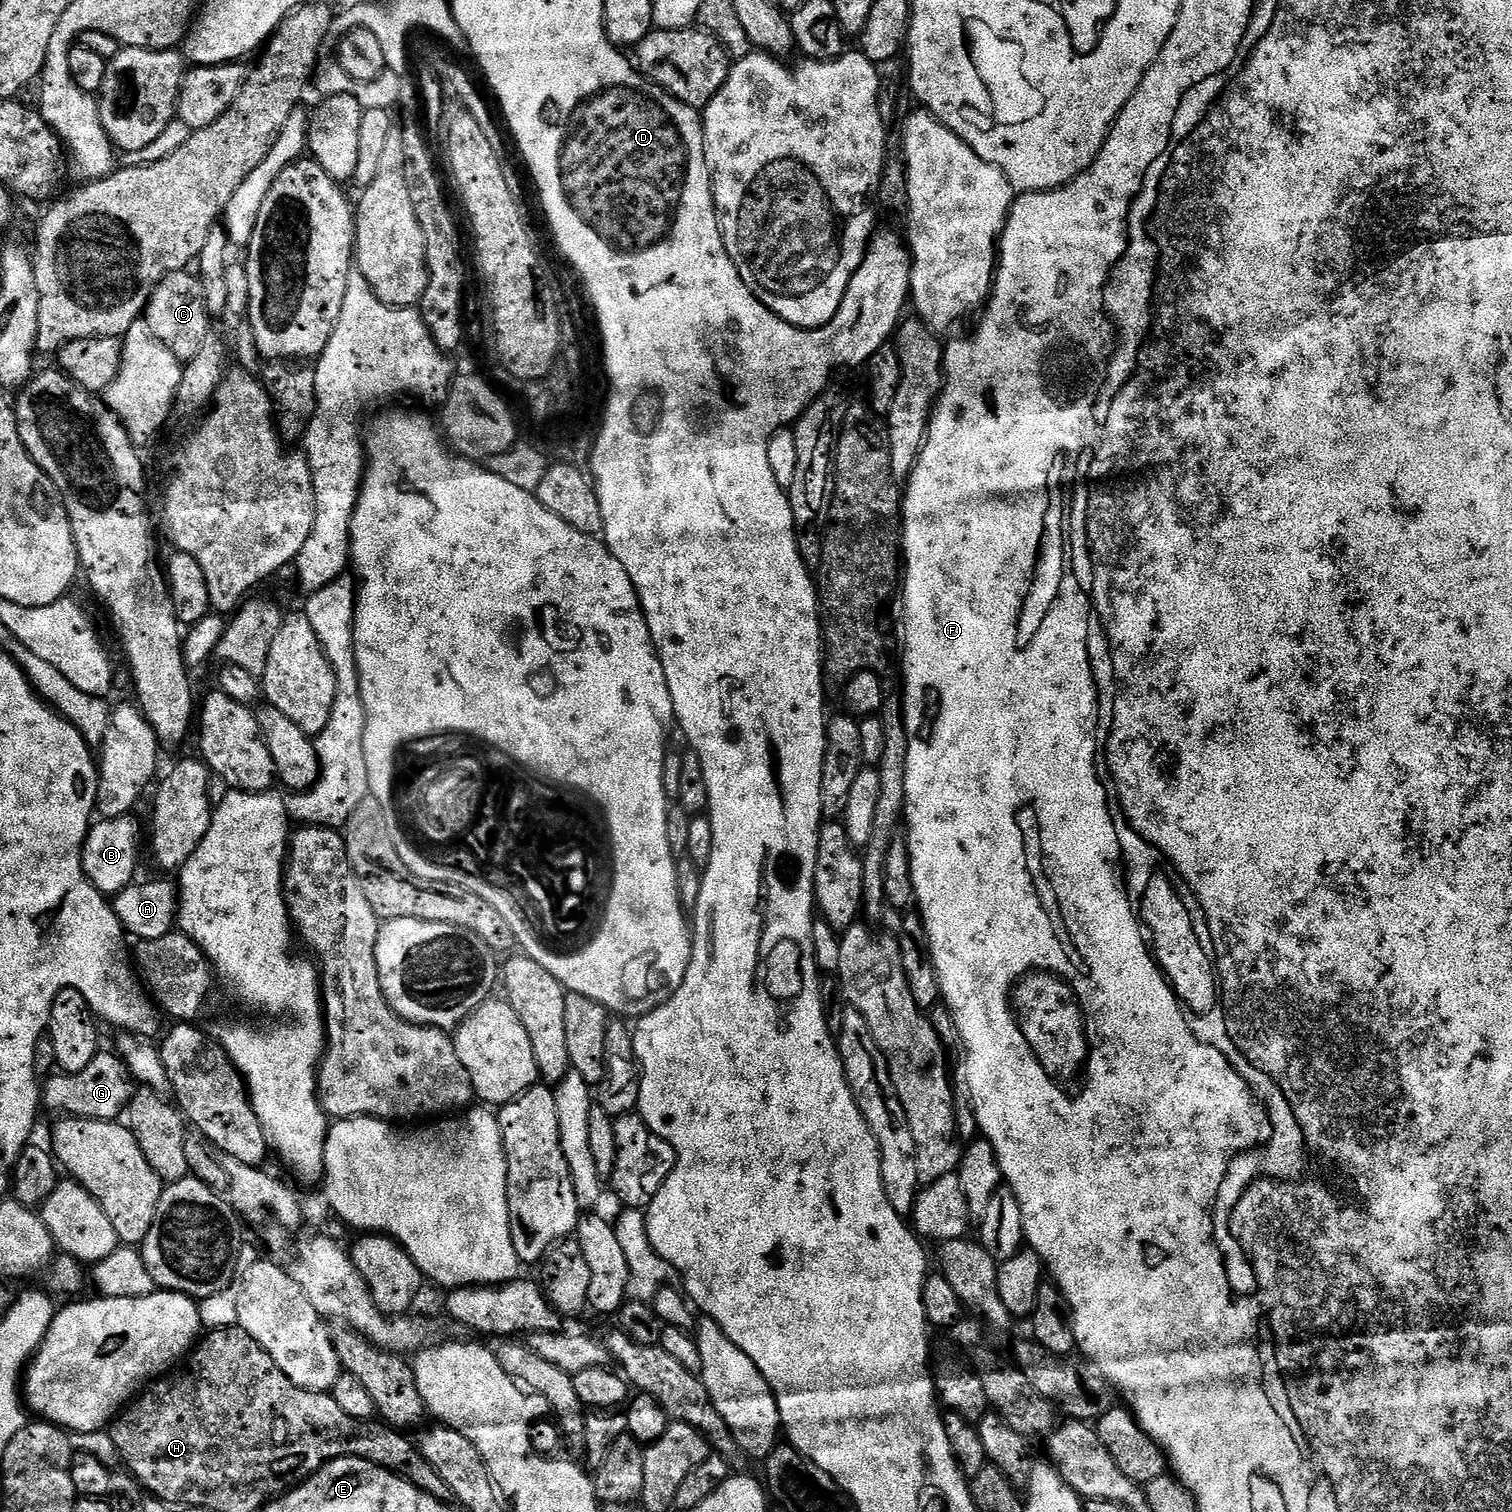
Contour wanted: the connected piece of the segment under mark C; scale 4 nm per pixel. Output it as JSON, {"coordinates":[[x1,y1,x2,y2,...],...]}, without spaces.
{"coordinates":[[185,270,172,272,162,278,152,292,147,306,144,308,143,320,150,326,154,338,158,338,181,362,187,362,202,350,202,342,206,342,210,331,210,317,206,306,206,294,200,285,199,275]]}

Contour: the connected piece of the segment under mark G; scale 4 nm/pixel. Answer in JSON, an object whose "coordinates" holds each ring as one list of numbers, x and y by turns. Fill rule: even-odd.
{"coordinates":[[101,1050,94,1062,86,1066,86,1070,55,1074,42,1084,42,1104,45,1109,68,1116,80,1116,83,1120,110,1120,121,1119,128,1111,132,1097,138,1091,134,1077,128,1070,128,1065,115,1051]]}

